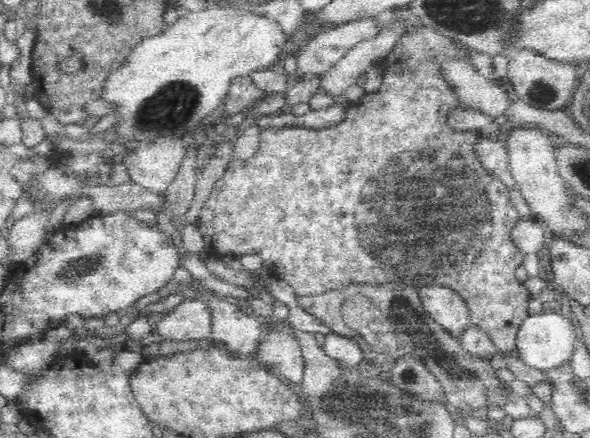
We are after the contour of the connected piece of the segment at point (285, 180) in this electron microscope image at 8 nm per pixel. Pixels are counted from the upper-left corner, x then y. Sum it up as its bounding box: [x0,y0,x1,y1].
[195,27,529,351]

